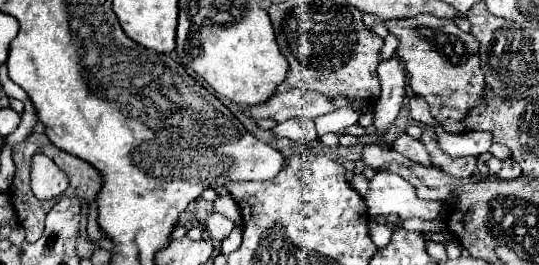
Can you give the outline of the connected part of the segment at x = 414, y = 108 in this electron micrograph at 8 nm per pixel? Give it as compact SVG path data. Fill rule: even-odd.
M417 95L409 99L409 115L411 115L413 121L423 123L423 125L431 125L431 127L439 125L439 121L431 115L431 111L427 107L427 101L425 99L419 99Z

